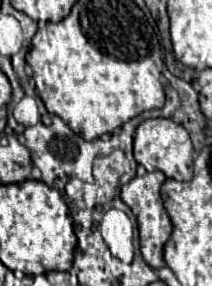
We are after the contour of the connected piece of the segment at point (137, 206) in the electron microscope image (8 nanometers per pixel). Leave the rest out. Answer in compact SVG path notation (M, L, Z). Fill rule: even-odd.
M146 172L144 176L136 176L128 184L124 184L122 186L122 194L120 194L122 202L128 204L132 214L136 214L138 232L140 232L140 252L142 252L142 258L152 268L162 268L164 266L162 250L164 250L166 240L172 234L172 222L170 222L168 212L166 212L166 208L162 204L162 198L160 198L160 186L162 186L164 180L166 180L166 176L162 172L156 172L156 174L148 174Z

